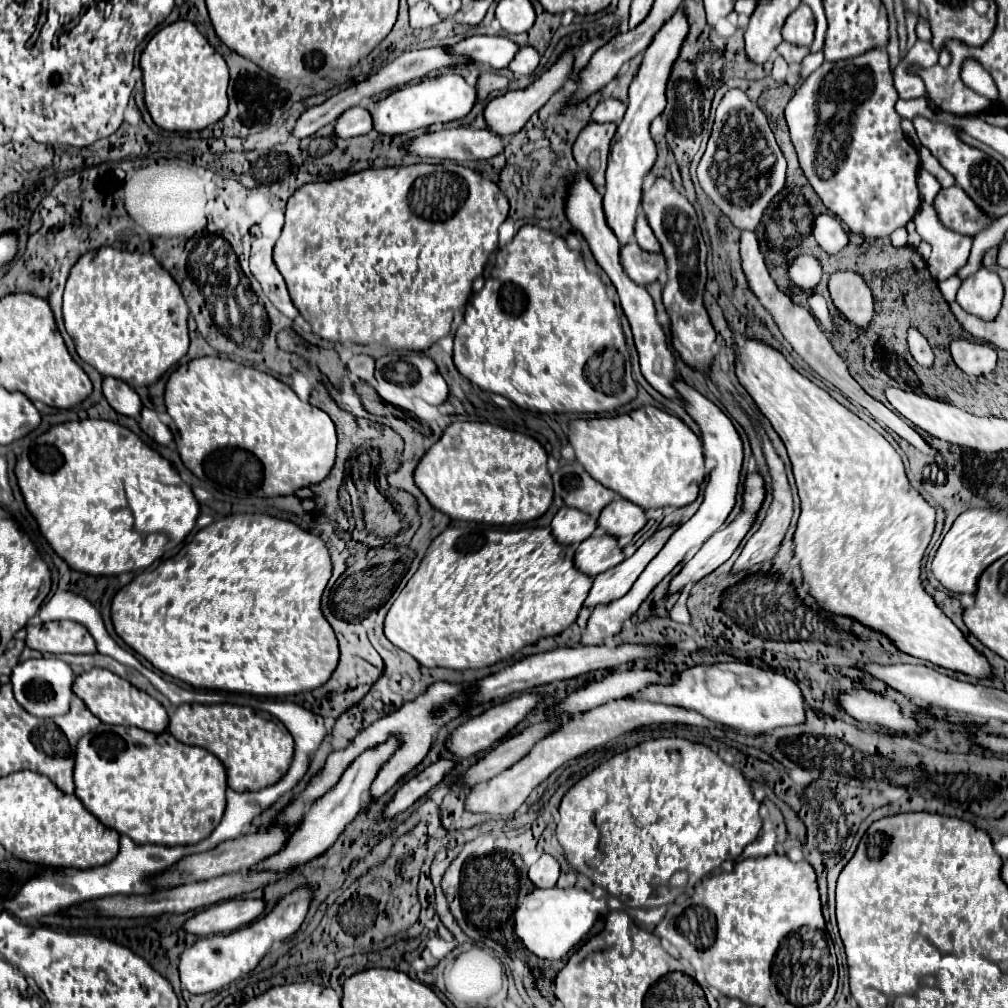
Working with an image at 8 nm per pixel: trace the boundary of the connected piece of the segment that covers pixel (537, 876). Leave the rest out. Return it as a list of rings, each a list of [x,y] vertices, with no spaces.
[[[543,854],[531,868],[529,868],[529,880],[537,888],[551,888],[557,884],[557,878],[561,874],[559,862],[551,854]]]

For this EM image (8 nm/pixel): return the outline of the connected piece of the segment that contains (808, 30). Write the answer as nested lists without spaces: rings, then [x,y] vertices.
[[[801,4],[797,10],[793,10],[785,24],[783,24],[783,40],[797,44],[797,46],[811,46],[815,32],[815,20],[813,12],[807,4]]]

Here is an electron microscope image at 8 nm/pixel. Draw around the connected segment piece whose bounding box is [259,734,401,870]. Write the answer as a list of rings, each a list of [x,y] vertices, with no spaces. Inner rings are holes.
[[[393,734],[387,738],[387,742],[377,744],[375,748],[367,748],[363,754],[359,754],[349,768],[341,774],[339,782],[321,798],[317,798],[311,808],[307,810],[301,828],[287,840],[287,846],[277,854],[271,856],[269,860],[265,860],[259,868],[267,868],[267,870],[281,870],[281,868],[291,868],[291,866],[299,866],[305,864],[317,856],[321,856],[329,846],[335,844],[335,840],[341,836],[341,832],[345,830],[347,824],[353,822],[353,818],[357,816],[357,812],[361,810],[361,802],[363,802],[363,794],[369,792],[377,772],[381,770],[381,766],[385,766],[385,762],[389,762],[389,758],[393,756],[393,752],[397,752],[397,748],[401,748],[401,740]]]

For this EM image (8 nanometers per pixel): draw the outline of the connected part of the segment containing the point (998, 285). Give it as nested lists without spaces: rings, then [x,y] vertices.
[[[986,268],[967,278],[957,292],[957,304],[983,322],[993,322],[997,318],[1001,300],[1003,284],[997,274]]]

